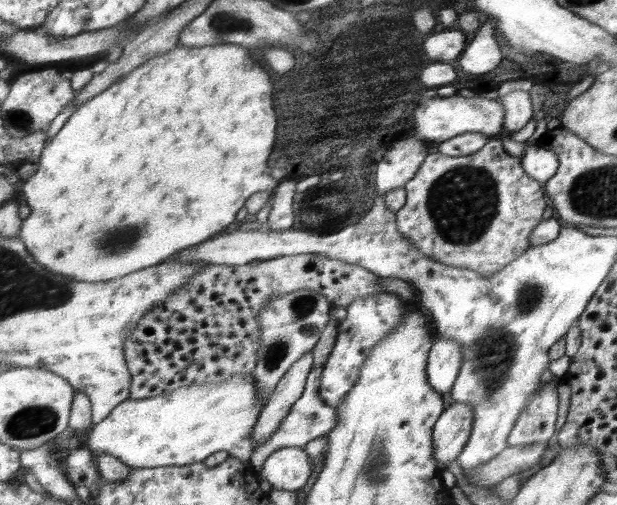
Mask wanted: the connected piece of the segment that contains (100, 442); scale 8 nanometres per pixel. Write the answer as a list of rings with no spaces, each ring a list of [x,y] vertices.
[[[252,374],[234,375],[223,383],[191,384],[157,398],[128,398],[114,407],[109,417],[92,426],[85,446],[95,457],[109,454],[130,468],[190,465],[221,450],[251,464],[253,427],[266,399],[258,397]]]

